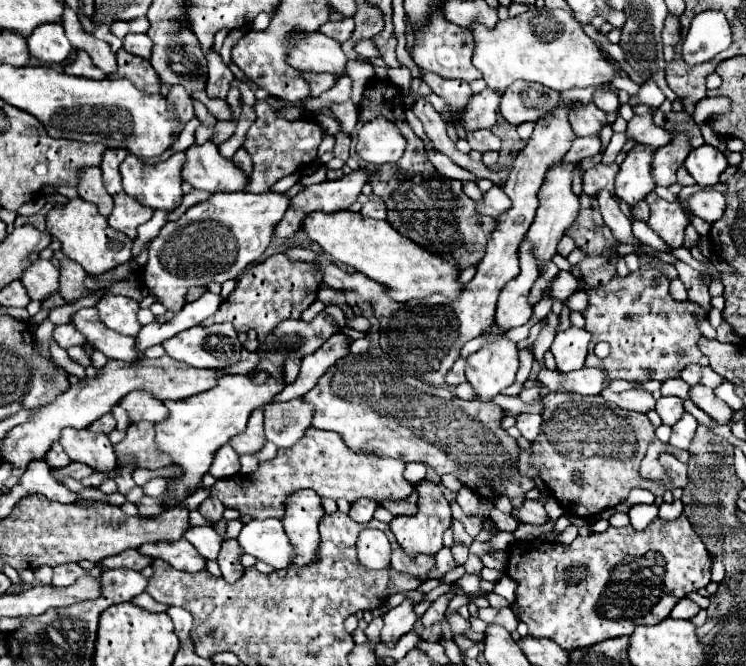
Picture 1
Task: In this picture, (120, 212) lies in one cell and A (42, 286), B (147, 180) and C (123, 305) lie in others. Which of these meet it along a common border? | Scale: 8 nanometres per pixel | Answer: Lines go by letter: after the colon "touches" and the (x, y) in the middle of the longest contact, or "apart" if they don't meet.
A: apart
B: touches (137, 201)
C: apart

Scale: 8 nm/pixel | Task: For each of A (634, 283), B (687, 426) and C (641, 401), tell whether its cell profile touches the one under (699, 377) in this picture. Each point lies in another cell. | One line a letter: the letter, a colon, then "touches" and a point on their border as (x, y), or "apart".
A: touches (692, 364)
B: apart
C: apart

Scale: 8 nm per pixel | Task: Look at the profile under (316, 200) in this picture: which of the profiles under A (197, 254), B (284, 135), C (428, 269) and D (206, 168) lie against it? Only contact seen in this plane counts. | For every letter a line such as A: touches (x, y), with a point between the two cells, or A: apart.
A: touches (282, 218)
B: apart
C: touches (321, 212)
D: apart

